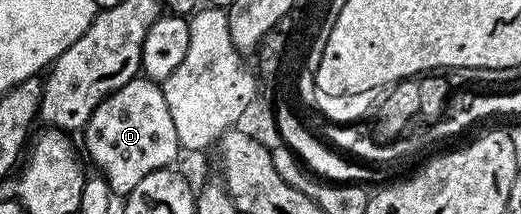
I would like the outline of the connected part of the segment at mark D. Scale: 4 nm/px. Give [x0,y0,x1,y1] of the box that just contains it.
[84,78,180,198]

